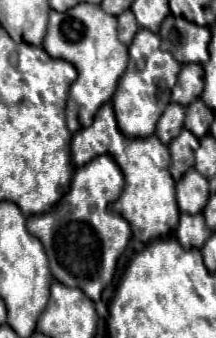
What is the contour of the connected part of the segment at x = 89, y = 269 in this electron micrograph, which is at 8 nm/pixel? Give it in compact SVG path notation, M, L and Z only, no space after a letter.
M110 155L94 157L84 167L76 169L72 187L64 199L48 213L30 215L26 225L32 235L38 235L46 247L52 275L68 287L82 289L92 301L100 301L102 289L112 281L116 261L130 241L130 225L122 215L110 209L124 187L124 177L118 163Z

